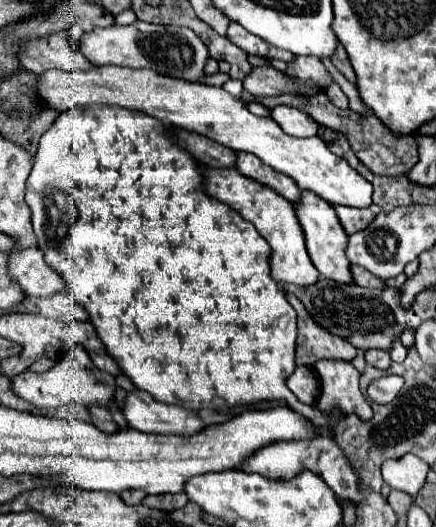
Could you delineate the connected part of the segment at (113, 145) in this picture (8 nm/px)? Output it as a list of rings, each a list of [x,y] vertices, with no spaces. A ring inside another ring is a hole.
[[[91,105],[75,107],[61,113],[51,129],[39,139],[39,149],[25,187],[25,201],[33,215],[33,231],[37,235],[37,245],[45,255],[45,263],[49,263],[63,277],[71,299],[75,299],[87,311],[89,323],[95,327],[97,335],[101,335],[101,341],[105,343],[109,355],[113,355],[117,363],[121,363],[121,371],[133,381],[137,389],[147,391],[153,399],[181,405],[189,411],[203,409],[215,397],[221,397],[229,407],[251,405],[259,401],[285,401],[291,409],[307,415],[319,425],[325,425],[323,421],[327,419],[321,417],[321,413],[317,413],[311,405],[303,405],[287,387],[287,379],[295,369],[293,351],[297,341],[297,315],[295,309],[289,305],[285,293],[269,275],[271,247],[249,221],[243,221],[237,211],[203,191],[203,177],[197,167],[197,161],[187,151],[171,143],[171,139],[163,131],[163,123],[141,111],[129,111],[119,106]],[[53,191],[65,193],[77,207],[77,217],[69,219],[69,225],[51,225],[47,219],[45,199]]]

